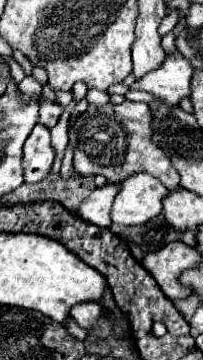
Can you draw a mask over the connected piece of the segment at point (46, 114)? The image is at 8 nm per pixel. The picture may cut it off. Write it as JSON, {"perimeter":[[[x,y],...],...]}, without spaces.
{"perimeter":[[[40,95],[40,123],[44,123],[48,129],[52,129],[62,115],[62,105],[48,101],[44,95]]]}

